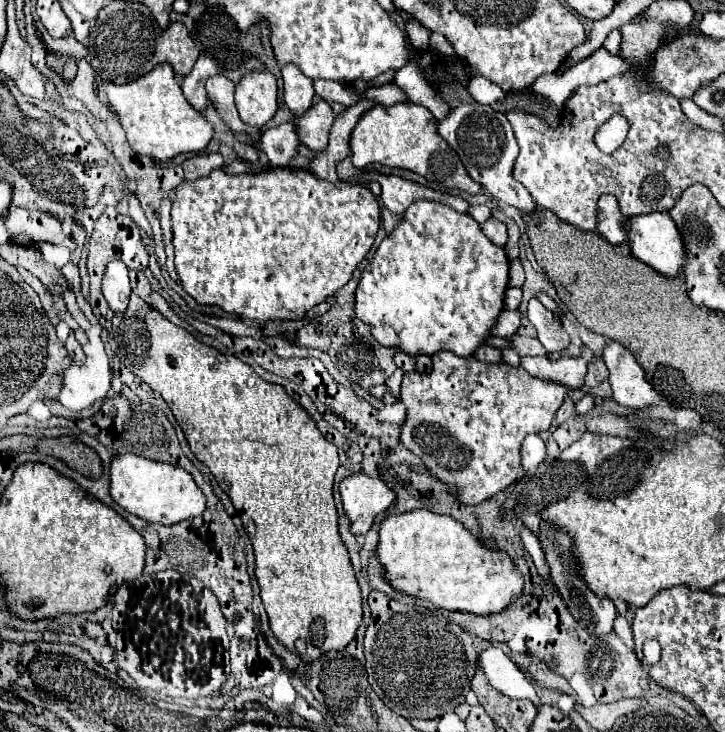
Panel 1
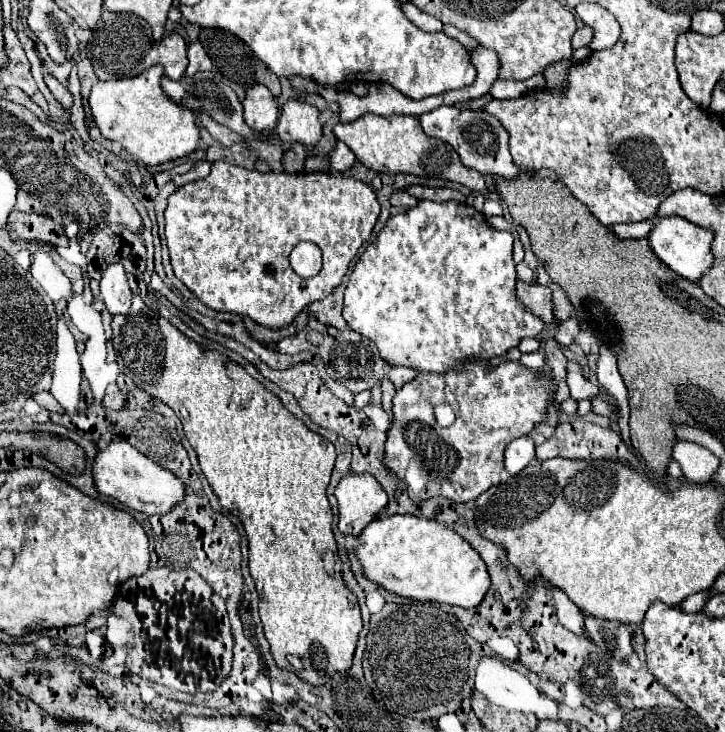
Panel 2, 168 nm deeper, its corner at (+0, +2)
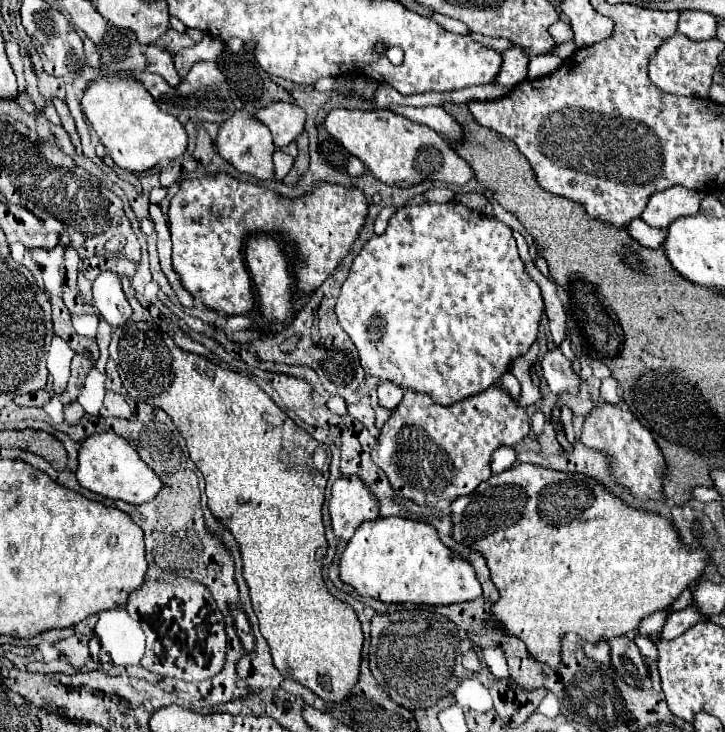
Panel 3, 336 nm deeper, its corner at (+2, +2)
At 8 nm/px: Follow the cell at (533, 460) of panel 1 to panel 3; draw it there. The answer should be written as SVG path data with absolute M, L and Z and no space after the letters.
M501 446L493 454L493 458L491 458L491 470L493 470L493 474L499 474L503 470L509 470L515 464L515 460L517 460L515 448L513 446Z

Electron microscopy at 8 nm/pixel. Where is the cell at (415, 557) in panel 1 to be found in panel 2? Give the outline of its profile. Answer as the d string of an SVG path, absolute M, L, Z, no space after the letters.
M409 514L373 520L359 534L355 556L361 562L361 572L367 580L391 594L421 602L429 600L473 608L481 604L491 584L485 562L455 530Z

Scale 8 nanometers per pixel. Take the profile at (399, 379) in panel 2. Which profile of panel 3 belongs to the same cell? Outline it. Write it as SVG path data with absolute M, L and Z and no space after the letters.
M381 382L379 388L377 388L377 396L379 396L379 404L389 408L389 410L395 410L397 404L401 402L403 398L403 388L393 384L393 382Z

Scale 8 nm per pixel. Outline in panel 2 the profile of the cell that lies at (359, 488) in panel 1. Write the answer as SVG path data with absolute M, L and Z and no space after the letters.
M345 474L335 488L339 532L357 536L387 506L387 494L371 474Z

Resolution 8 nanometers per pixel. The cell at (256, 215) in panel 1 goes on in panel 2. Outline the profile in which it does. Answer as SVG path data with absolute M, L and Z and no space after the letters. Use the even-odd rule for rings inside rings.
M213 162L207 178L189 182L169 196L165 210L165 236L173 272L195 298L211 310L249 316L257 324L275 328L293 322L305 306L325 298L343 280L349 262L369 238L377 218L379 202L375 192L355 178L325 172L261 174L227 162ZM303 240L317 244L323 252L323 268L309 280L299 278L289 264L291 250Z

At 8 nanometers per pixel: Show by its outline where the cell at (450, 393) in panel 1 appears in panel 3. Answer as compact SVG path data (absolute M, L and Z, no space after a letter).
M499 384L491 386L491 390L483 390L471 398L465 398L453 406L441 406L429 394L405 390L401 404L393 410L391 418L381 428L381 436L371 452L371 458L387 474L393 490L399 496L413 500L419 506L449 510L455 498L471 494L481 482L493 476L491 456L499 446L515 446L527 434L529 416L525 408L521 408L519 402L511 398L511 394L503 390Z

